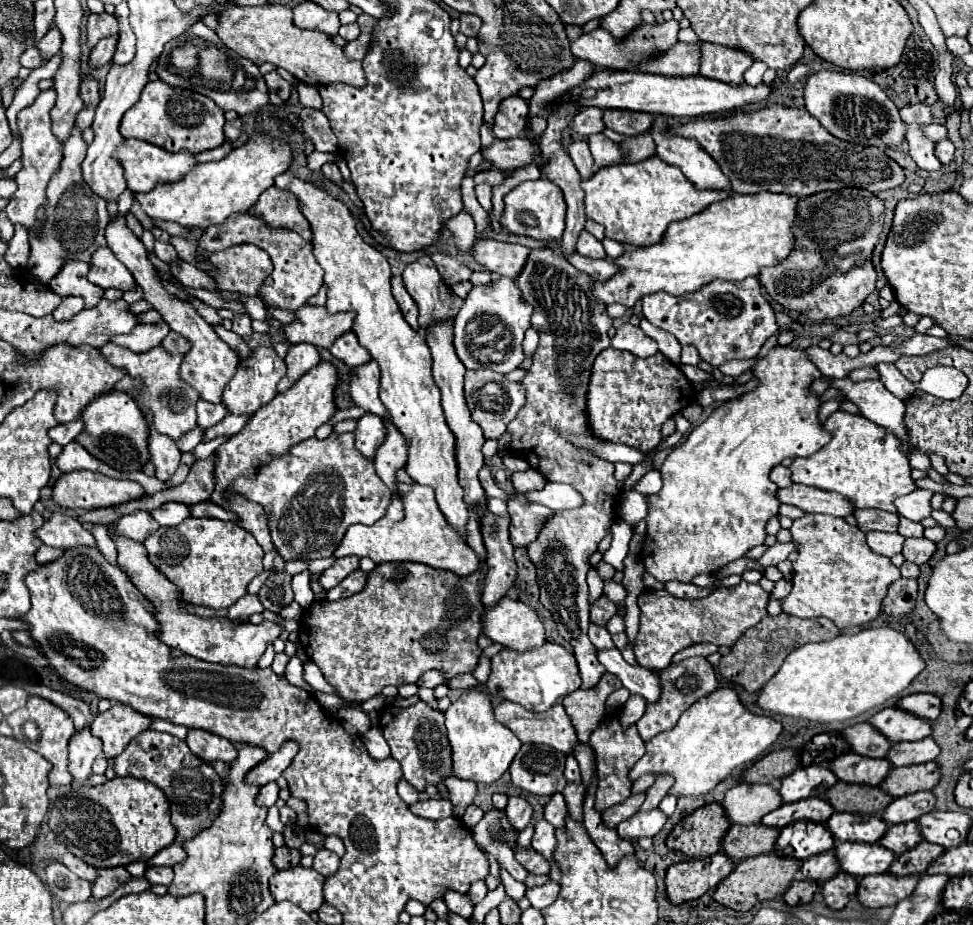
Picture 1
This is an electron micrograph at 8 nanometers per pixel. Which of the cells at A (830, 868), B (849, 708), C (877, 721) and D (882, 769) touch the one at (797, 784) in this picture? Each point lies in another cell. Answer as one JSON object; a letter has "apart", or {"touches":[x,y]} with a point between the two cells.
{"A":"apart","B":"apart","C":"apart","D":{"touches":[834,774]}}

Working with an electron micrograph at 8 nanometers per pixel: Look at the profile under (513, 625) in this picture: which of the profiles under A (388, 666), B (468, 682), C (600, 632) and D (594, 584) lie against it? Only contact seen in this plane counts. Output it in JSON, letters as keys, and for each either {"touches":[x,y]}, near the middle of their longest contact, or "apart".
{"A":{"touches":[482,620]},"B":"apart","C":"apart","D":"apart"}

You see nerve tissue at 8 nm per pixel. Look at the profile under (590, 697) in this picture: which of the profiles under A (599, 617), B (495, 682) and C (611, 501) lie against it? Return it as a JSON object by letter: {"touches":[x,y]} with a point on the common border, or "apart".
{"A":"apart","B":{"touches":[570,693]},"C":{"touches":[594,685]}}

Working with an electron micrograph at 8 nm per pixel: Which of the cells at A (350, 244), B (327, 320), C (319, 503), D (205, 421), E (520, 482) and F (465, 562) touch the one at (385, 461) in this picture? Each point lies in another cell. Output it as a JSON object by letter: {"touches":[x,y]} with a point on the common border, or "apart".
{"A":{"touches":[403,435]},"B":"apart","C":{"touches":[381,477]},"D":"apart","E":"apart","F":{"touches":[395,487]}}

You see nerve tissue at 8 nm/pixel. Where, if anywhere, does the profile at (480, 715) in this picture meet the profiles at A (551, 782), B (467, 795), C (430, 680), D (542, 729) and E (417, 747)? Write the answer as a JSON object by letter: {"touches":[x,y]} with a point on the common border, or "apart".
{"A":{"touches":[514,757]},"B":{"touches":[464,779]},"C":"apart","D":{"touches":[506,726]},"E":{"touches":[449,743]}}

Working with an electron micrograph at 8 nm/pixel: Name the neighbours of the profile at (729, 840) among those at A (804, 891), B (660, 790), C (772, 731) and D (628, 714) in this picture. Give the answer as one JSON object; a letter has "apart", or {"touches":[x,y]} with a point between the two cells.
{"A":"apart","B":"apart","C":"apart","D":"apart"}

